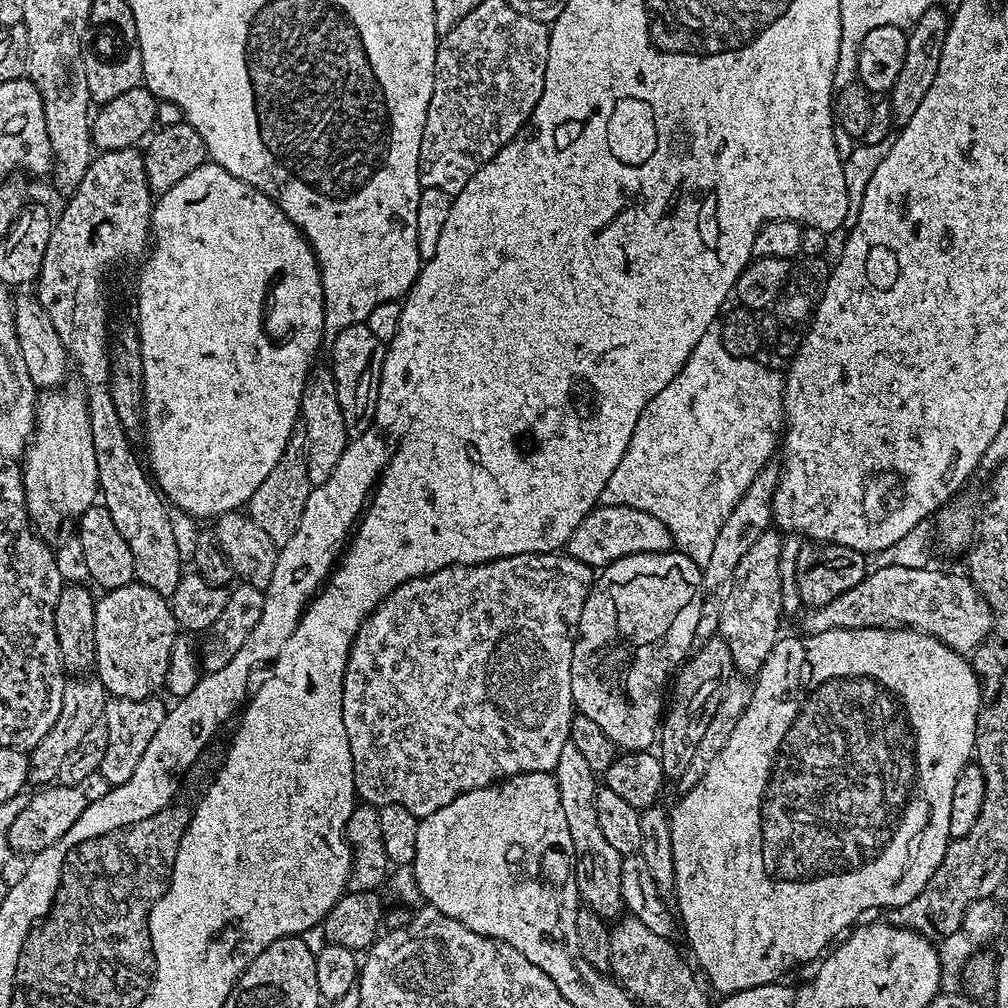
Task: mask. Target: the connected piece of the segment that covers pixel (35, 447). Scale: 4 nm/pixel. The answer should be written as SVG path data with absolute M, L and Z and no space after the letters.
M61 386L51 390L44 390L39 393L36 401L36 426L28 447L24 450L22 457L22 471L24 474L24 505L28 508L28 518L33 528L45 538L52 538L52 535L63 526L64 520L78 518L87 508L97 503L100 496L100 471L98 470L98 458L94 456L94 434L90 428L90 414L88 413L88 397L83 387L68 388Z

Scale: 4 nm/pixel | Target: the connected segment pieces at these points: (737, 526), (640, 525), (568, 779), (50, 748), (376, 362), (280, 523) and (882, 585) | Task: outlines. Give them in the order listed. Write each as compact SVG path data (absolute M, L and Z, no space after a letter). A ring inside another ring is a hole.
M765 466L760 473L750 482L746 494L734 506L730 512L730 518L722 524L722 530L718 532L718 539L714 542L714 550L710 559L702 565L704 574L704 601L702 602L702 614L698 618L698 630L696 631L696 644L705 644L719 633L719 615L722 614L723 603L730 594L731 582L734 578L734 570L738 562L746 555L746 550L757 542L758 538L773 527L772 499L776 493L776 484L780 481L780 472Z
M606 504L593 508L592 513L578 526L578 530L574 530L574 534L568 539L566 552L593 570L603 570L618 558L643 552L666 552L672 547L672 532L662 522L658 522L654 514L646 514L630 506Z
M568 743L558 754L558 766L554 769L558 782L558 798L566 813L566 826L570 826L570 842L576 847L574 867L576 885L580 891L583 907L589 908L603 918L616 918L624 908L622 896L622 864L624 857L602 834L598 827L598 806L596 805L597 773L590 770L584 755ZM620 912L620 913L619 913ZM612 916L612 917L610 917Z
M72 678L64 685L62 694L62 714L58 714L58 722L50 726L46 738L38 742L38 746L30 749L28 756L28 784L48 786L56 780L58 770L62 770L62 762L82 742L82 737L90 731L90 726L101 723L104 719L104 708L108 705L109 695L104 691L104 683L99 678Z
M367 323L346 326L346 330L335 333L331 340L330 367L334 382L338 386L338 406L342 406L342 422L346 422L349 440L356 440L364 436L374 422L386 345L378 342L374 334L370 334Z
M297 426L292 430L292 437L288 448L278 458L278 466L266 474L266 482L254 490L254 494L248 499L246 515L278 546L290 542L302 522L302 510L306 510L306 498L312 492L314 485L310 482L310 474L306 471L306 452L308 451L308 439L306 430Z
M886 566L868 573L854 590L838 594L834 602L821 608L809 608L803 613L805 633L825 632L835 628L913 628L940 640L947 648L961 654L971 653L990 634L992 607L967 575L939 572L933 566L906 569Z

